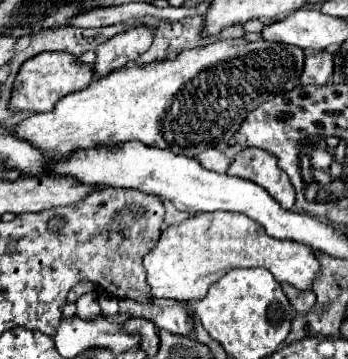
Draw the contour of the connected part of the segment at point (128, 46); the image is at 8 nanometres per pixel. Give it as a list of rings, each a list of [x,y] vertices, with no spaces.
[[[137,26],[113,36],[111,40],[105,40],[97,48],[97,60],[93,66],[95,78],[131,64],[139,54],[149,50],[151,42],[153,42],[153,30],[147,26]]]

